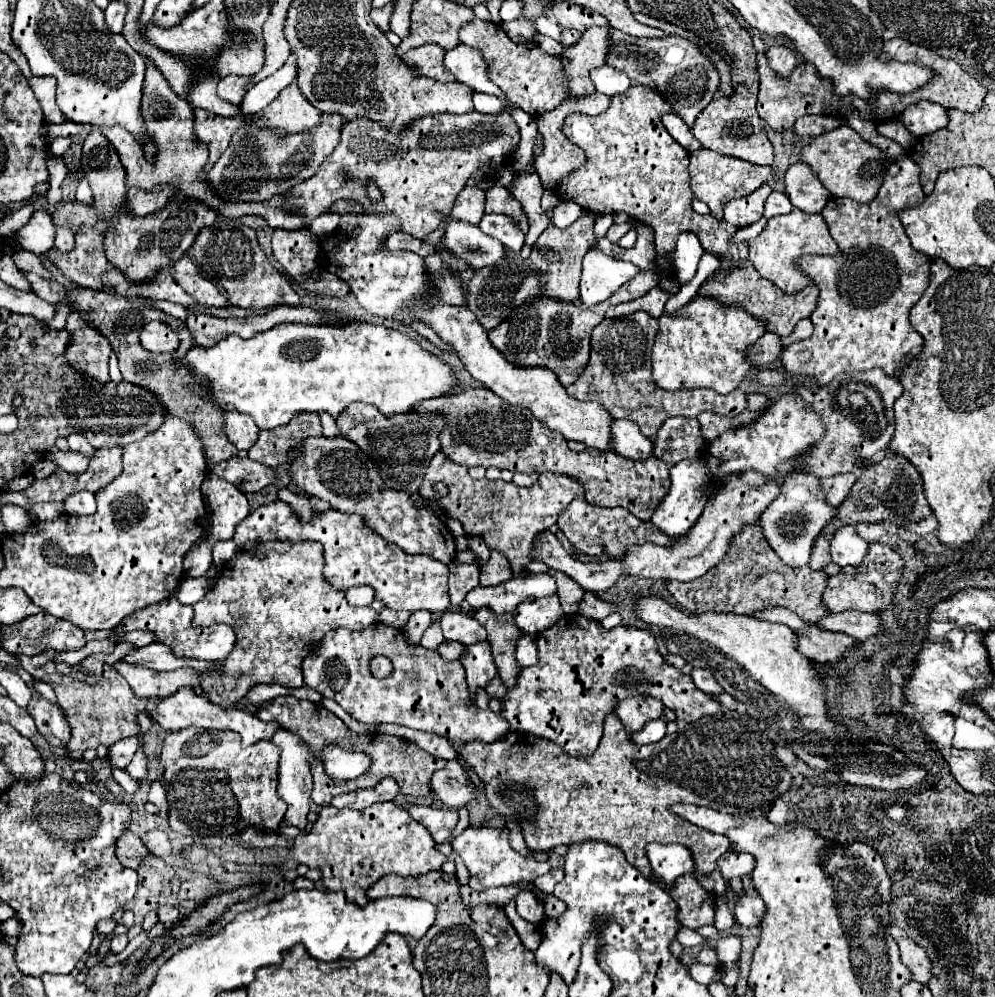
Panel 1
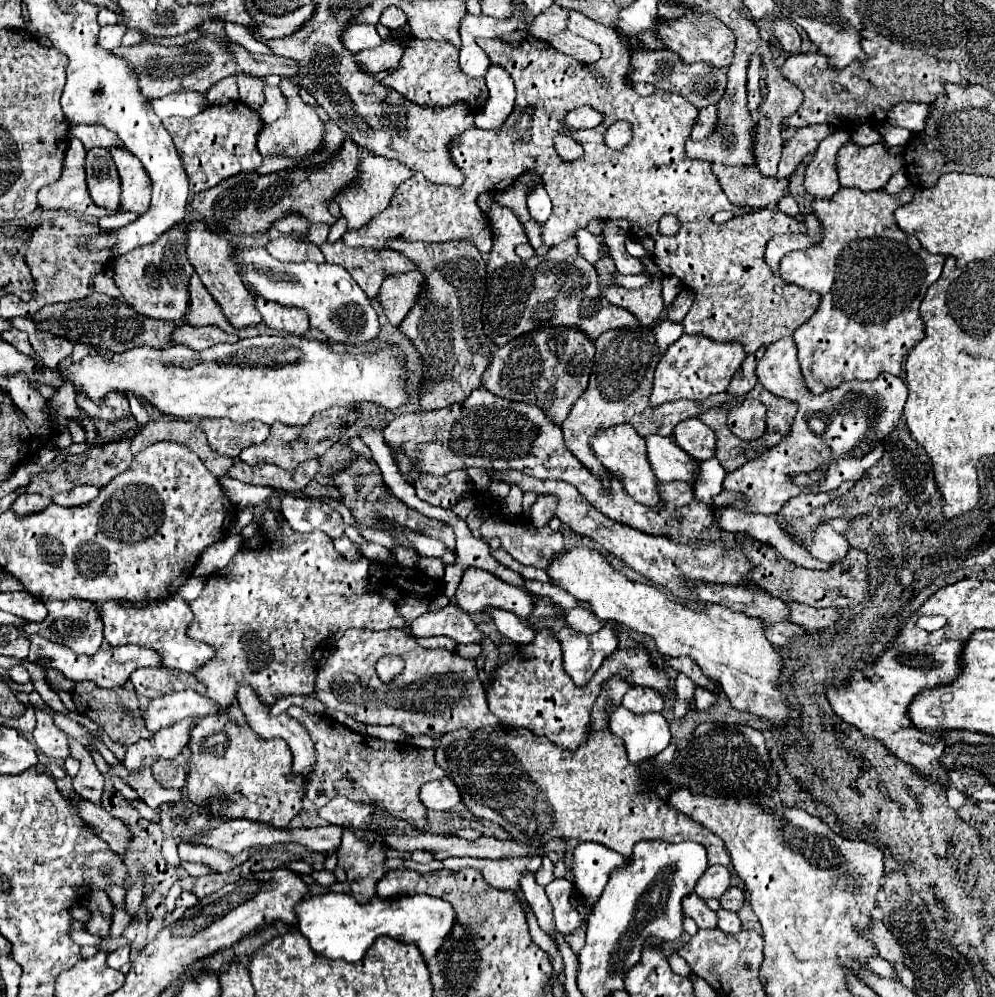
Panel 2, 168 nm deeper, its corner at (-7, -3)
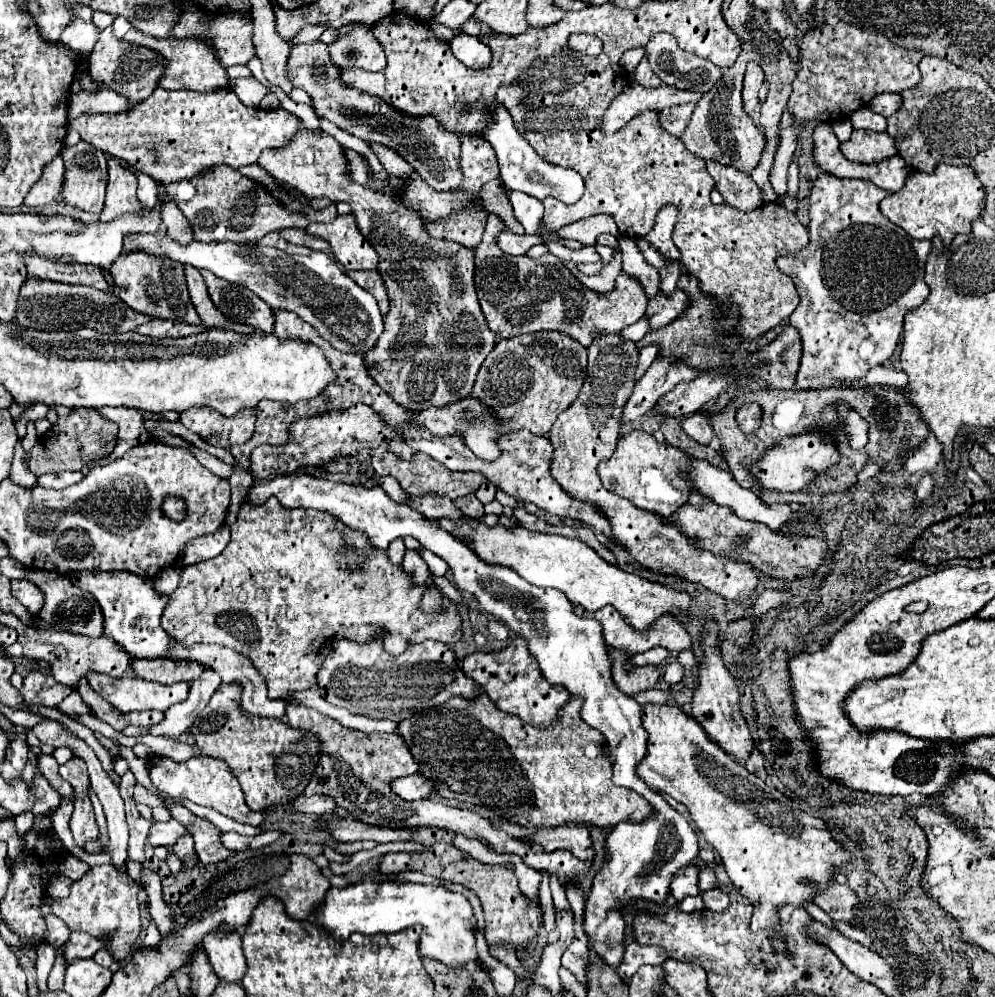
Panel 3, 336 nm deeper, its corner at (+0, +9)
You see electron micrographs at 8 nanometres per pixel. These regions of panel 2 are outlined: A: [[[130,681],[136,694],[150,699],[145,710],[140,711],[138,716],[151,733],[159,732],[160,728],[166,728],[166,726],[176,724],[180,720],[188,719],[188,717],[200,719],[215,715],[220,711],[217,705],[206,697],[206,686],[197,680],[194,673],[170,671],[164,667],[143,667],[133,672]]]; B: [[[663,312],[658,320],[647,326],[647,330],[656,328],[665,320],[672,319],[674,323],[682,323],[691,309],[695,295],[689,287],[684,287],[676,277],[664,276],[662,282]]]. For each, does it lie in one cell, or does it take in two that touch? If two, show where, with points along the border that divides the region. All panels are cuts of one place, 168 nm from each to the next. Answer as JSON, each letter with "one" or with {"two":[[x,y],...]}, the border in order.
{"A":{"two":[[204,694],[188,688],[164,693],[150,699]]},"B":{"two":[[683,286],[668,309],[668,318]]}}

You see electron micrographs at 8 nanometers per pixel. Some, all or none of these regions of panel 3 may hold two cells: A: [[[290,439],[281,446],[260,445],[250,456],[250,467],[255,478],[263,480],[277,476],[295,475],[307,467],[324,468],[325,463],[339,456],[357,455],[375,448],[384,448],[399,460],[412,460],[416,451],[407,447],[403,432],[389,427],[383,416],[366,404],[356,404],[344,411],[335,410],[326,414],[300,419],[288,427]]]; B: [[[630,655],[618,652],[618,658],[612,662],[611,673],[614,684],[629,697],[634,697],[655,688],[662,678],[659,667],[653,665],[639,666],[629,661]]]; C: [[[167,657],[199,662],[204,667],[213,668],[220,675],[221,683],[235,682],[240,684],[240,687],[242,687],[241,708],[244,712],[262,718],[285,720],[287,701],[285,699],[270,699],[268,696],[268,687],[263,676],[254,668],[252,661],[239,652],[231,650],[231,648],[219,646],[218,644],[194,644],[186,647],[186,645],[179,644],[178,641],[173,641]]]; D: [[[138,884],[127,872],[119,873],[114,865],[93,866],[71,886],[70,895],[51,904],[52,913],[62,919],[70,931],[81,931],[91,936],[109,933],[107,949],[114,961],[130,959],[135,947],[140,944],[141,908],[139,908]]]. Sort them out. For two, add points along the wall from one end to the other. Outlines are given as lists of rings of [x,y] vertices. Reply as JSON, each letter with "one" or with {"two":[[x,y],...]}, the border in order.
{"A":"one","B":"one","C":"one","D":"one"}

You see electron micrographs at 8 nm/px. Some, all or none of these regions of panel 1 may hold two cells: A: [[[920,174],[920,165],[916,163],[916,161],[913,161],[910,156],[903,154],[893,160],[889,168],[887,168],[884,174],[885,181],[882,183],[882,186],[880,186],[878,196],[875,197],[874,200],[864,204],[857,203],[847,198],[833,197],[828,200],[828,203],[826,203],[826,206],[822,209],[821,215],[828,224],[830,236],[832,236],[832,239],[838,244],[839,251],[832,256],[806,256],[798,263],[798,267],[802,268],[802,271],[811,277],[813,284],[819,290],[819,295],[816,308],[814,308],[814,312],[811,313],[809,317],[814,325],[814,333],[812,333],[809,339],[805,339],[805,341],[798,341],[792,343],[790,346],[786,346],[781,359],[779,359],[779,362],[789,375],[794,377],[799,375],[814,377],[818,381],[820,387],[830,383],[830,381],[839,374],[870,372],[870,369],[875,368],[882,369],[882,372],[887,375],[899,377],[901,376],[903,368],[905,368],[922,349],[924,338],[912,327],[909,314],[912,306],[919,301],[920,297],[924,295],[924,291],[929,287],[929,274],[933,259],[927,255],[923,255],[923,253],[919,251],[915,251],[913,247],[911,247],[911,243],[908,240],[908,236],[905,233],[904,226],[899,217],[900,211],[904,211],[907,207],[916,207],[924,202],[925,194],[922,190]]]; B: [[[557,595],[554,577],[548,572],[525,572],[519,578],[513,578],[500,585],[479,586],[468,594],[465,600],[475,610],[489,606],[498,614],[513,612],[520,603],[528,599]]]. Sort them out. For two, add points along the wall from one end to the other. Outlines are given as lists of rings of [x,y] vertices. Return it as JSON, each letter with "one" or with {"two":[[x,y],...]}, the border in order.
{"A":"one","B":"one"}

